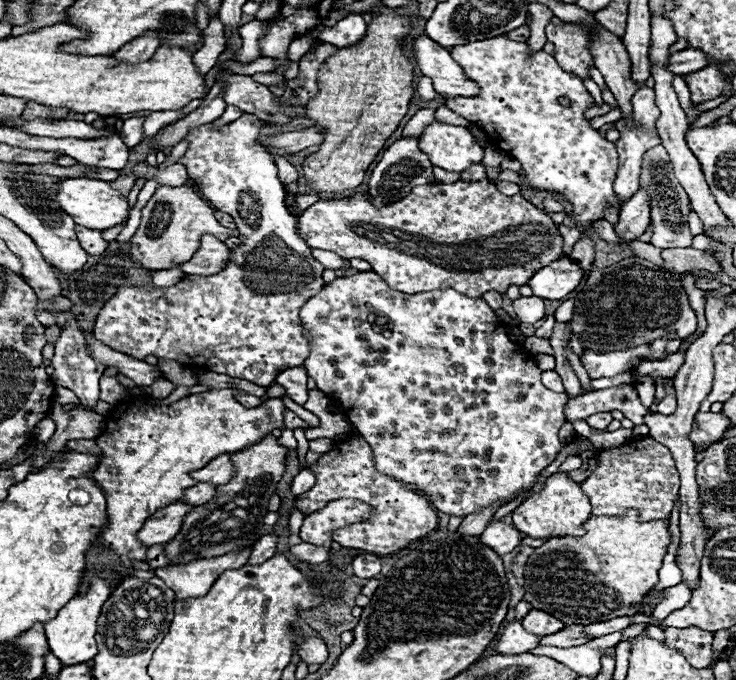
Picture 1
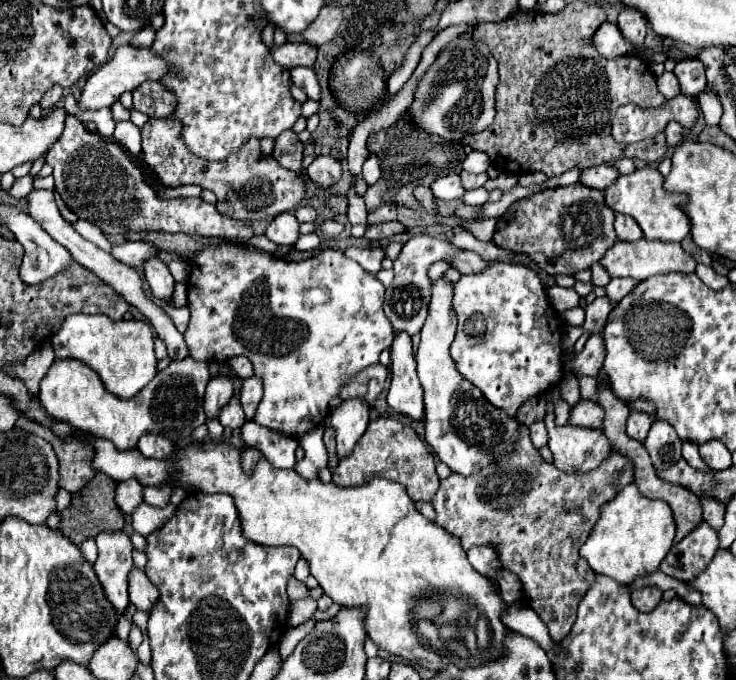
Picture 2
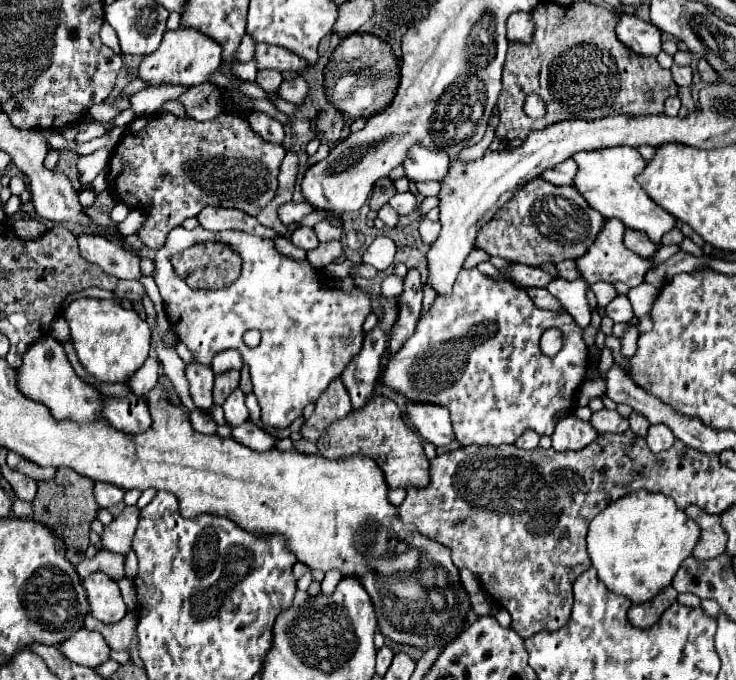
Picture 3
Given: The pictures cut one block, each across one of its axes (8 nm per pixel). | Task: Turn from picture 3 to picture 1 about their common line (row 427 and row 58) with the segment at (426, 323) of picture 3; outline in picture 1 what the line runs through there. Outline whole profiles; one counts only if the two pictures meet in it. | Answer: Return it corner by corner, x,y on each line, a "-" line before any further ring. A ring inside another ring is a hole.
508,36
468,42
464,46
452,48
450,54
462,66
466,78
480,86
480,94
446,98
446,106
468,122
482,126
496,148
512,158
518,158
522,164
522,178
534,192
560,194
560,198
572,206
568,214
574,222
596,222
604,218
604,210
608,206
622,206
612,188
618,170
616,144
608,142
596,128
590,126
590,120
584,118
584,112
598,104
582,86
582,80
576,74
564,72
554,56
546,54
544,50
530,52
526,42
514,42
-
560,96
566,96
570,100
570,106
566,110
558,104

